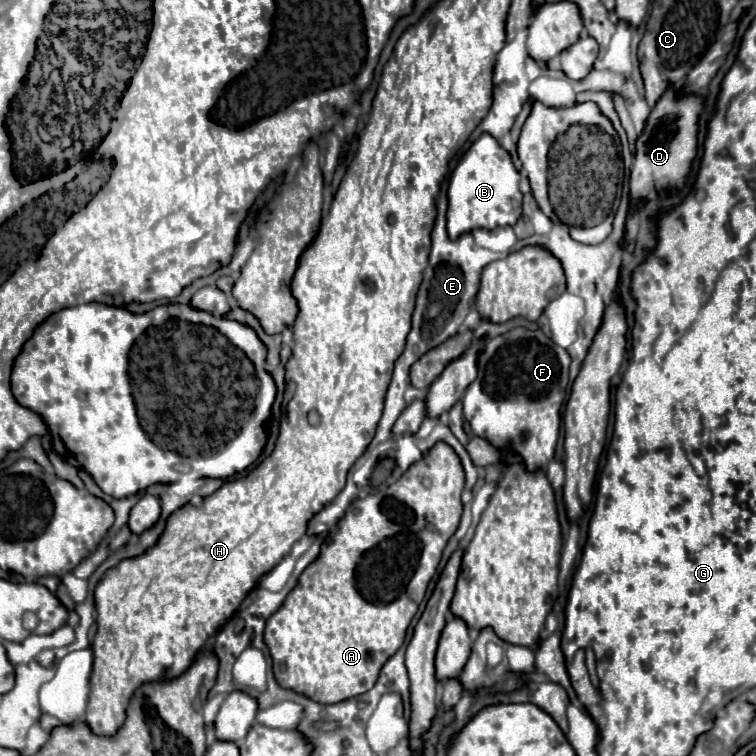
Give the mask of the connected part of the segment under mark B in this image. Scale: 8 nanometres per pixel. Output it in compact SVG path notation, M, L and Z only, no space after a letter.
M482 134L460 158L450 176L448 186L447 232L451 240L474 228L490 228L516 224L522 214L522 192L518 188L520 174L510 154L490 134Z

